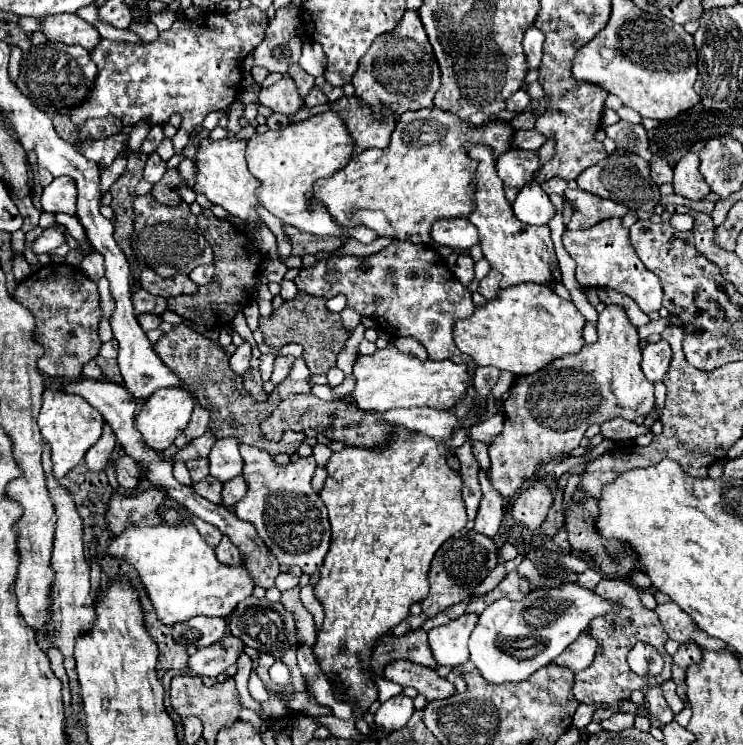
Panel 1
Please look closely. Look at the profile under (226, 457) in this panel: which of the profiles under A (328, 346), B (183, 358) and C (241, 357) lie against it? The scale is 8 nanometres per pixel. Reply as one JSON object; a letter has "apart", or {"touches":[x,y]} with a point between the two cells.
{"A":"apart","B":{"touches":[228,436]},"C":"apart"}

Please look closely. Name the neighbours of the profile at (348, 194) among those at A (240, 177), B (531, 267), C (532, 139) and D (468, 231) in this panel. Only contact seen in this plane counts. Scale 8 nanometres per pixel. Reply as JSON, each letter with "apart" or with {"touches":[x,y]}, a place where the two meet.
{"A":"apart","B":{"touches":[475,166]},"C":{"touches":[511,139]},"D":{"touches":[442,218]}}

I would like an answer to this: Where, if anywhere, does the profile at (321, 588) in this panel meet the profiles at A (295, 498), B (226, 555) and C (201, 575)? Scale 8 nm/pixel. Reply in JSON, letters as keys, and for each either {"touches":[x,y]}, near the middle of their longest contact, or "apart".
{"A":{"touches":[330,529]},"B":"apart","C":"apart"}

